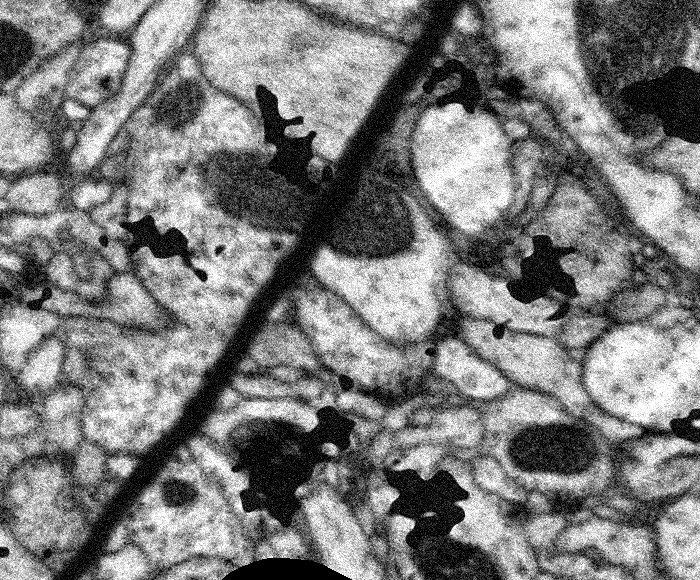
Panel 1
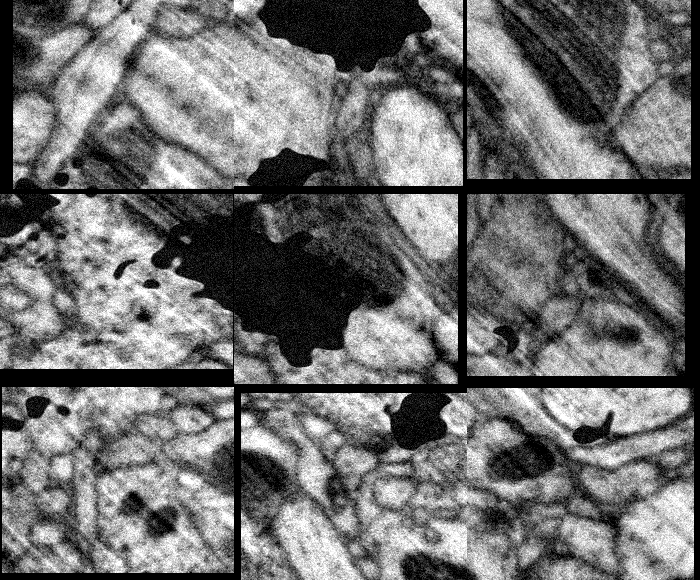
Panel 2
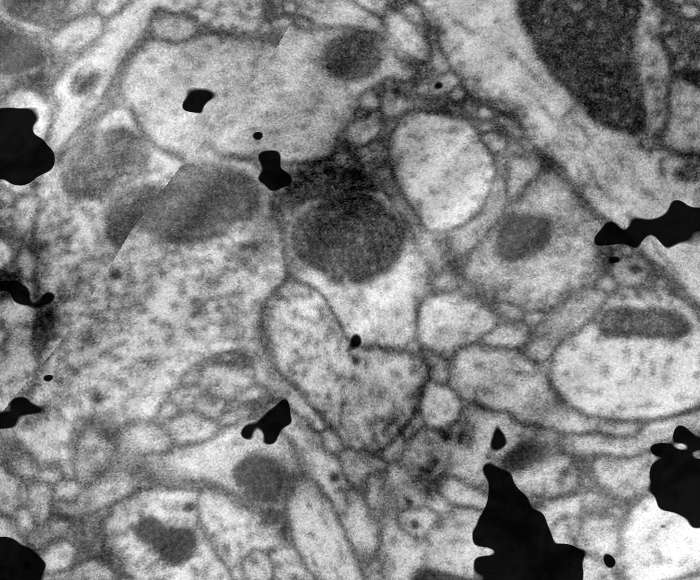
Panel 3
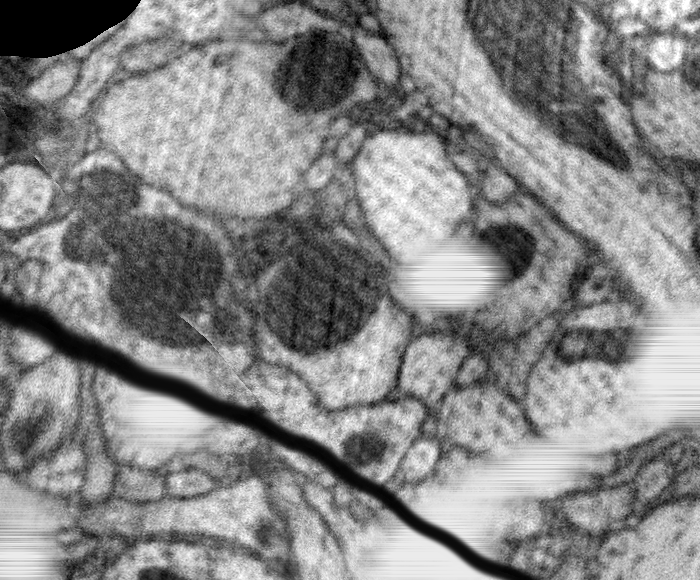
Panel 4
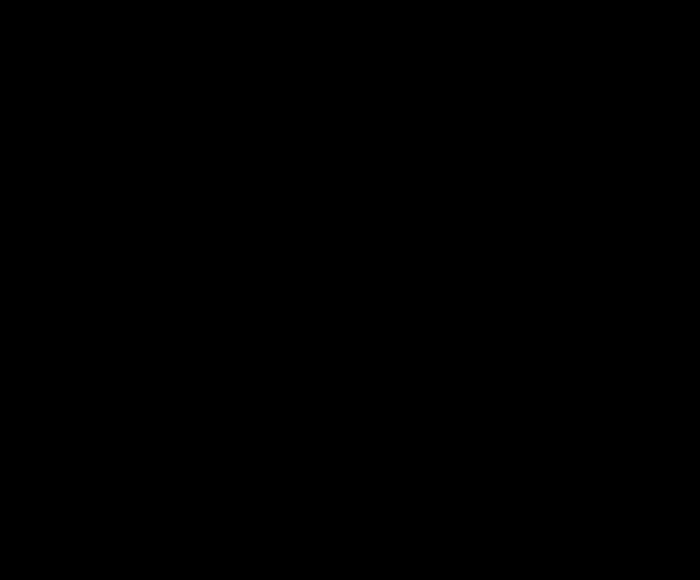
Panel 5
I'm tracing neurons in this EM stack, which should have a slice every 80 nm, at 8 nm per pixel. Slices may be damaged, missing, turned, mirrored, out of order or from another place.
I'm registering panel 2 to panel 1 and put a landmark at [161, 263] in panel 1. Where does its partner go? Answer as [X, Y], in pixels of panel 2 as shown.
[99, 284]

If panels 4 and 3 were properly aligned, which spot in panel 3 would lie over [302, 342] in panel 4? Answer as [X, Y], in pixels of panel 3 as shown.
[328, 262]

